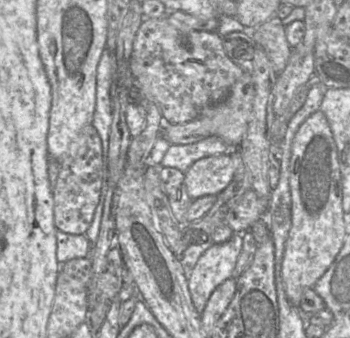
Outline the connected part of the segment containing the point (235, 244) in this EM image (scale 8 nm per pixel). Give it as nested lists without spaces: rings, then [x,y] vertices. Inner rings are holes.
[[[234,232],[231,238],[223,243],[213,243],[205,250],[196,262],[193,270],[188,274],[188,288],[195,309],[201,314],[205,305],[217,286],[232,277],[238,256],[242,249],[243,236]]]

